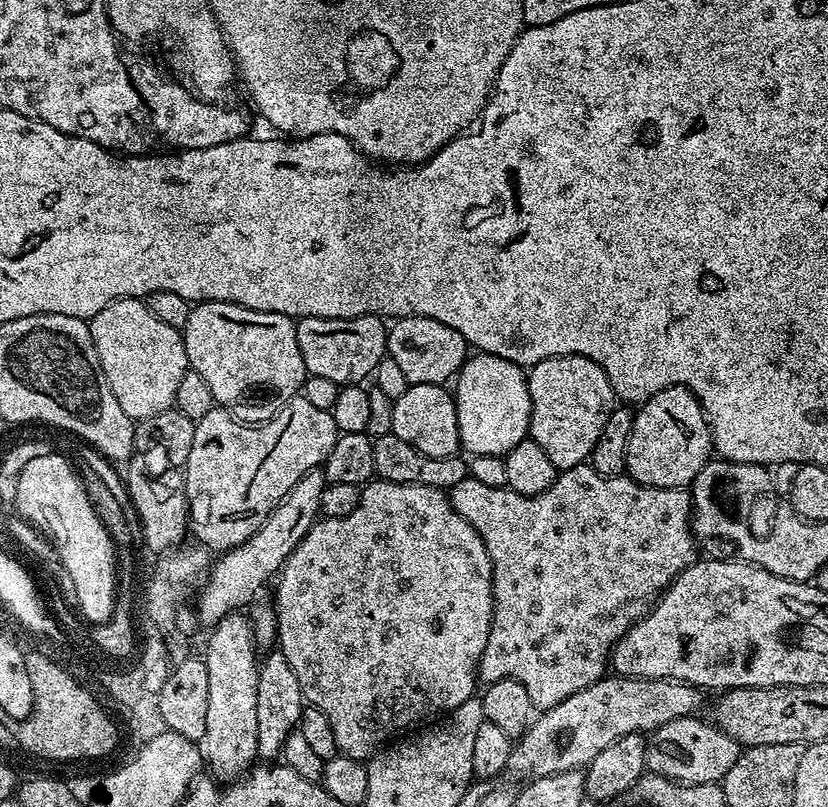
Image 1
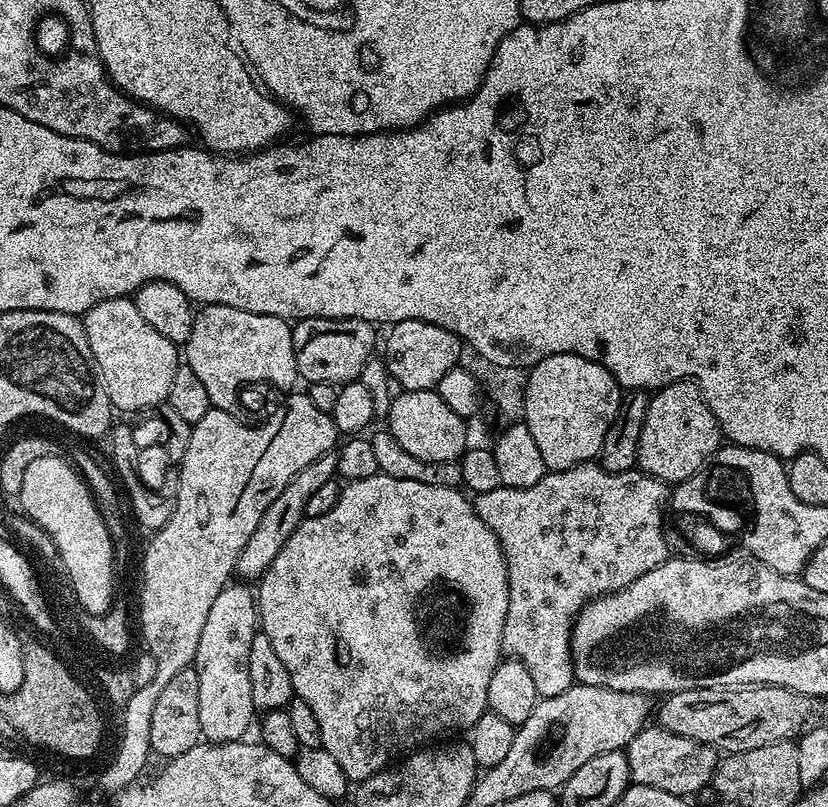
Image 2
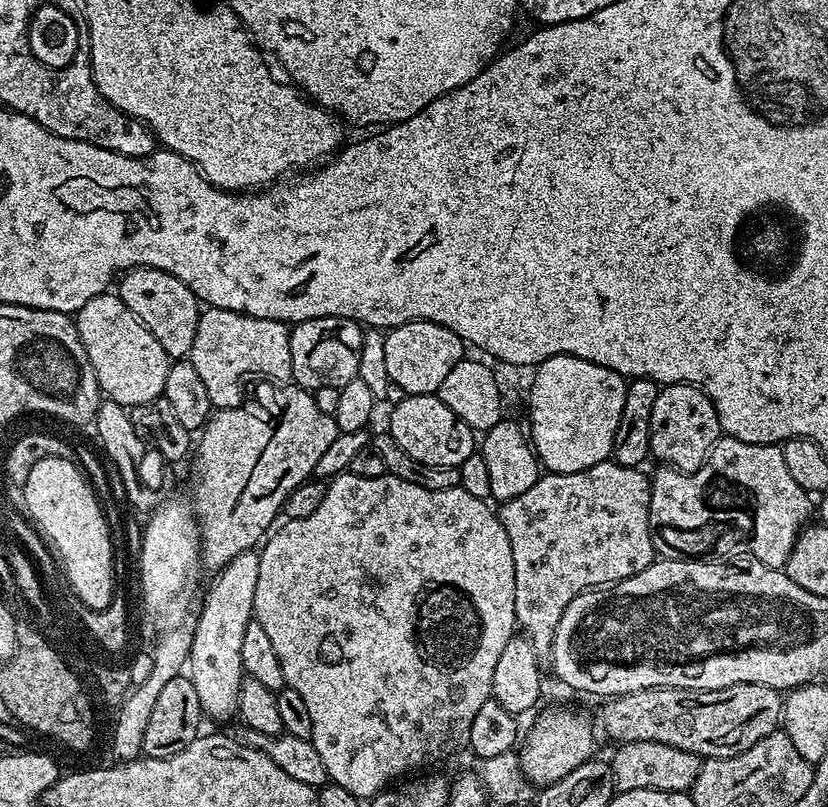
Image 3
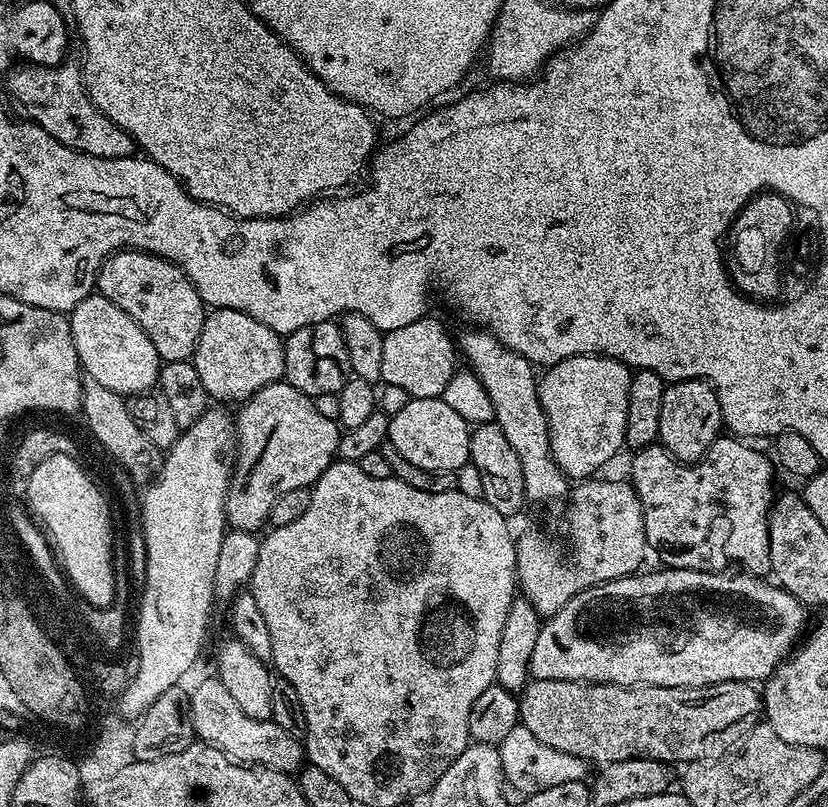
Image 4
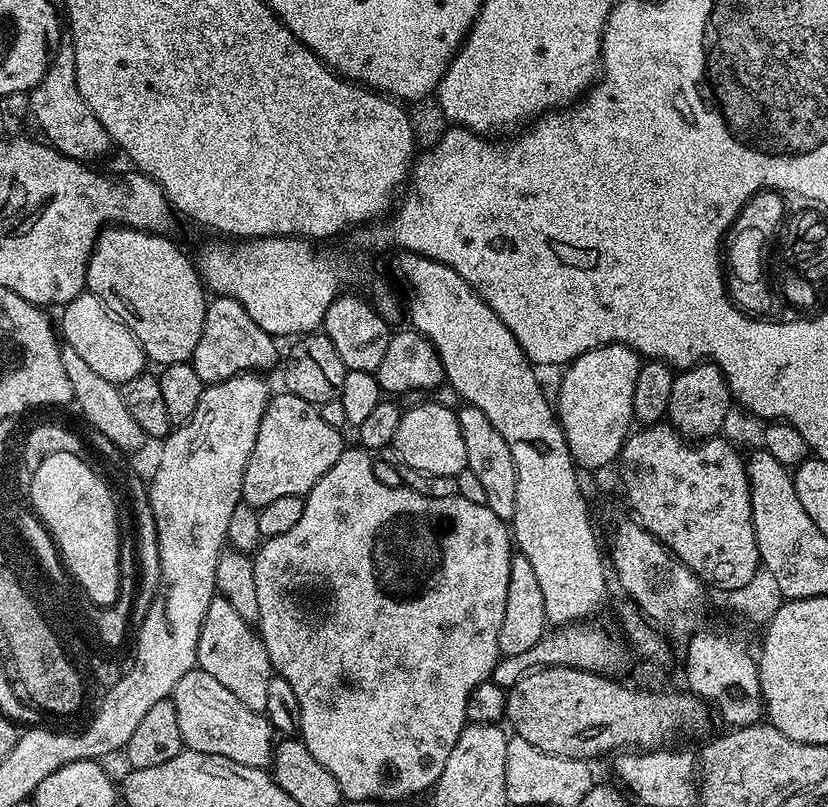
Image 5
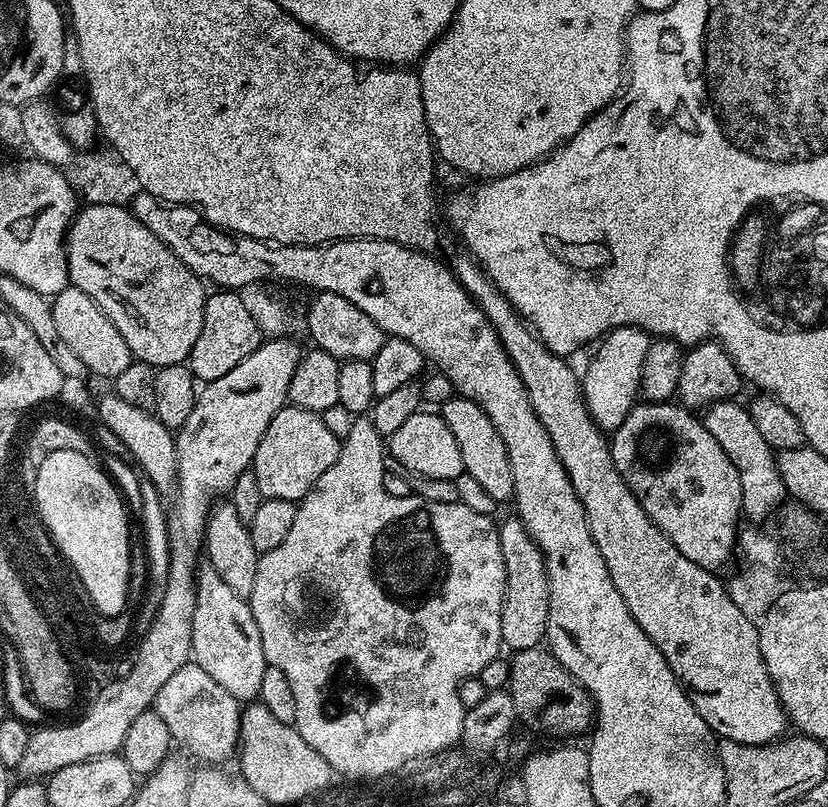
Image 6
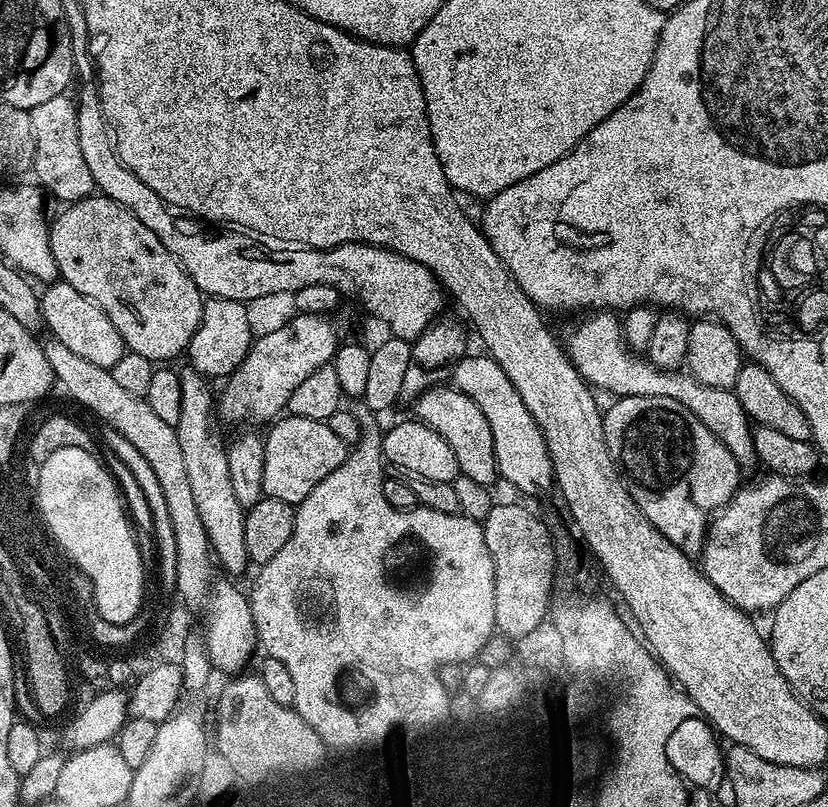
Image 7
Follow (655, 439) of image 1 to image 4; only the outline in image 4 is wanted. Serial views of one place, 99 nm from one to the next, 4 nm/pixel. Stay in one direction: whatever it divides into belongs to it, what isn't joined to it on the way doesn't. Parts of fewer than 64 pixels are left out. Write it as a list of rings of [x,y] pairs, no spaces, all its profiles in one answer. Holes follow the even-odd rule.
[[[677,380],[669,383],[664,390],[662,398],[662,418],[658,418],[659,443],[671,454],[675,460],[682,464],[695,464],[703,460],[712,448],[712,443],[721,435],[722,410],[718,406],[716,390],[706,380]]]

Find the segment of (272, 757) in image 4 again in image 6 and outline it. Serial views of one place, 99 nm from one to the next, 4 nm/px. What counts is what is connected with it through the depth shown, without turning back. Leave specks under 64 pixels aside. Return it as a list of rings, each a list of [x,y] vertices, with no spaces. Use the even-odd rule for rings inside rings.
[[[195,662],[183,664],[174,670],[174,678],[158,690],[154,710],[170,729],[173,741],[189,748],[200,762],[224,762],[227,756],[235,757],[240,742],[241,701],[235,700],[202,666]]]

